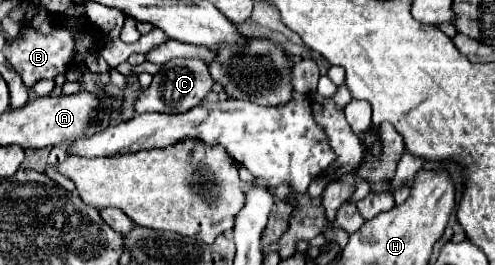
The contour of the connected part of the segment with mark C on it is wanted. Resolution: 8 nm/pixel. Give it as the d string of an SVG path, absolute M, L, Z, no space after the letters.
M171 59L161 65L159 73L153 75L153 81L147 89L139 89L139 97L135 99L135 113L145 111L165 111L165 113L181 113L189 111L189 107L195 107L201 103L207 93L213 87L213 77L209 73L209 67L201 59Z

